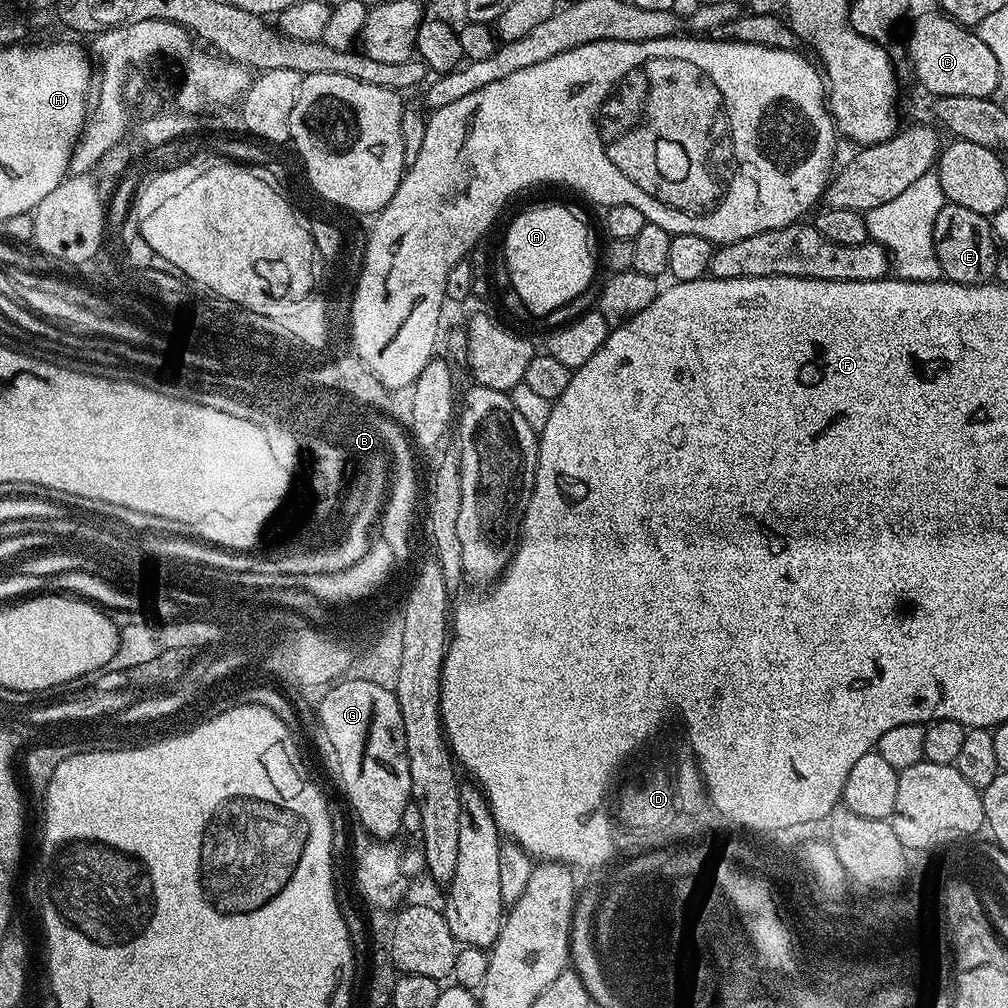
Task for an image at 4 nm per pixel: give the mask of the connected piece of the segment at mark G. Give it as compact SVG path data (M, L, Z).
M341 680L323 693L320 700L320 728L323 739L328 740L337 752L340 767L338 779L344 787L347 807L356 811L360 824L380 842L388 842L400 832L404 811L409 811L412 799L410 762L406 754L406 730L402 730L402 710L398 710L395 691L382 689L371 682Z

